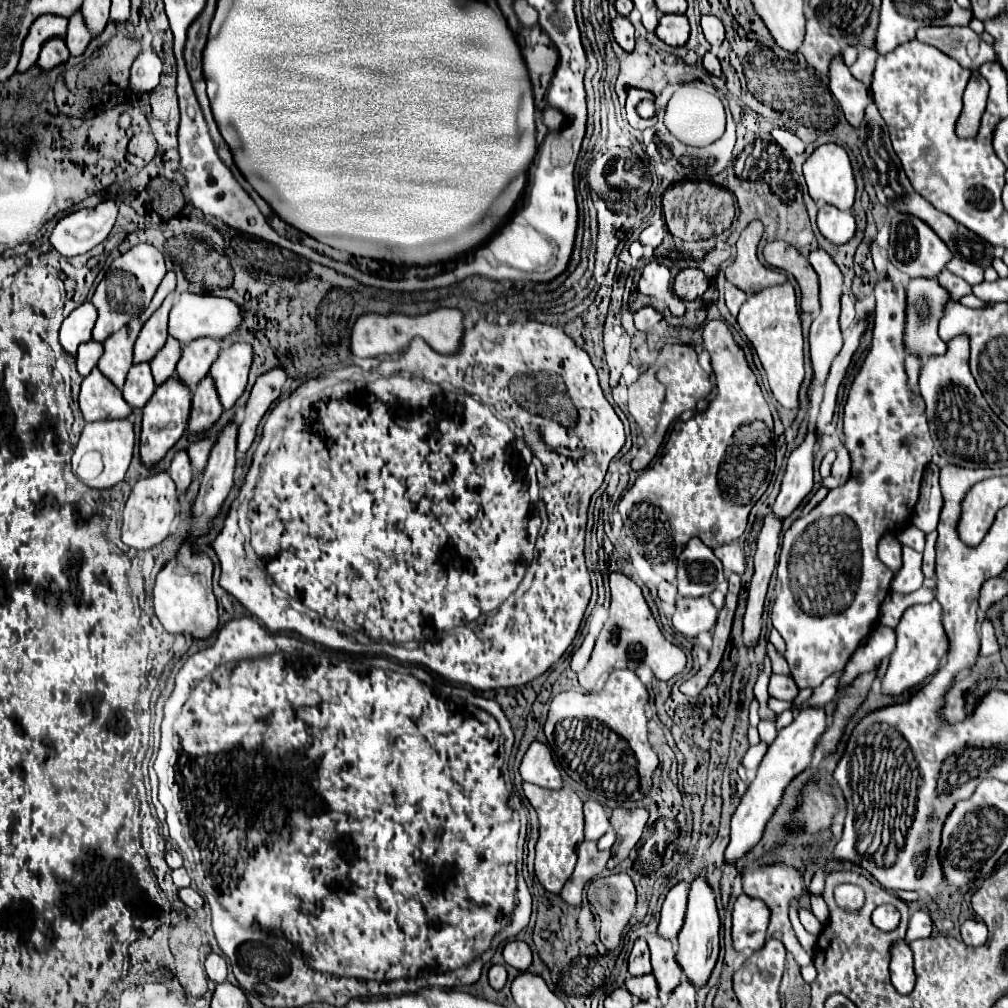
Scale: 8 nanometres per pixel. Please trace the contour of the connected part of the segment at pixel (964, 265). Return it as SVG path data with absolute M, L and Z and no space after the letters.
M953 257L949 263L947 263L947 269L951 273L955 273L957 277L965 279L969 285L977 285L983 281L983 267L975 265L975 263L969 263L969 261L963 261L963 259L957 259Z

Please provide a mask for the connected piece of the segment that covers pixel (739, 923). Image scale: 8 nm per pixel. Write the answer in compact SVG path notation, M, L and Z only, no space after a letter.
M739 895L733 907L733 947L737 951L757 951L765 943L765 931L769 923L769 909L759 899Z

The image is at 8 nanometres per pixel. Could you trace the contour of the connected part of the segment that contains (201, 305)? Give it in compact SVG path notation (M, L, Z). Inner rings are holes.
M183 293L171 309L169 335L179 339L181 345L185 345L193 339L205 337L205 335L221 339L221 337L227 337L227 335L239 331L243 321L245 321L245 311L233 299L215 297L215 295L207 295L207 293Z

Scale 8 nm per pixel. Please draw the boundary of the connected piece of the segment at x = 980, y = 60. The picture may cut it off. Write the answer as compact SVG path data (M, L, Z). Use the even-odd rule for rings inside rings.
M923 27L917 31L917 39L953 57L971 73L975 73L983 63L995 59L991 45L969 27Z

